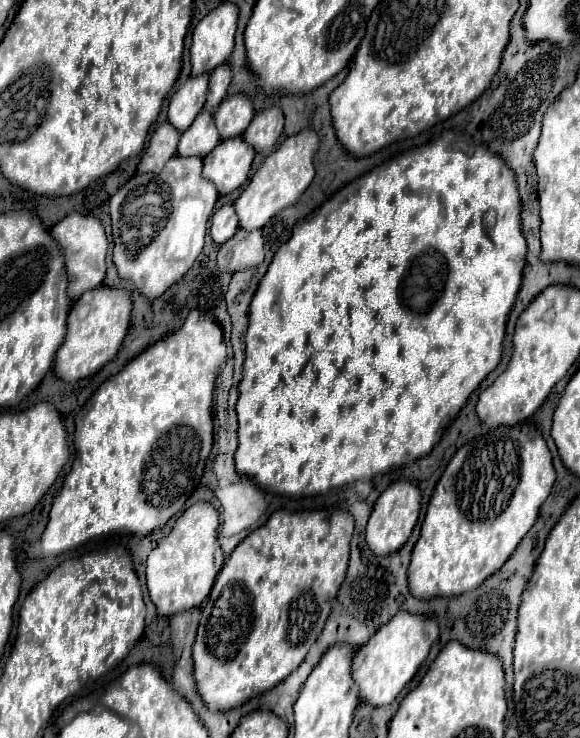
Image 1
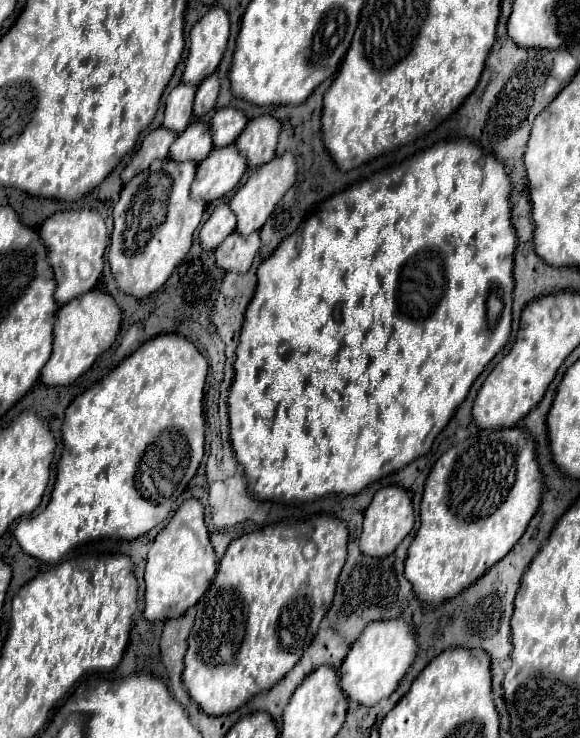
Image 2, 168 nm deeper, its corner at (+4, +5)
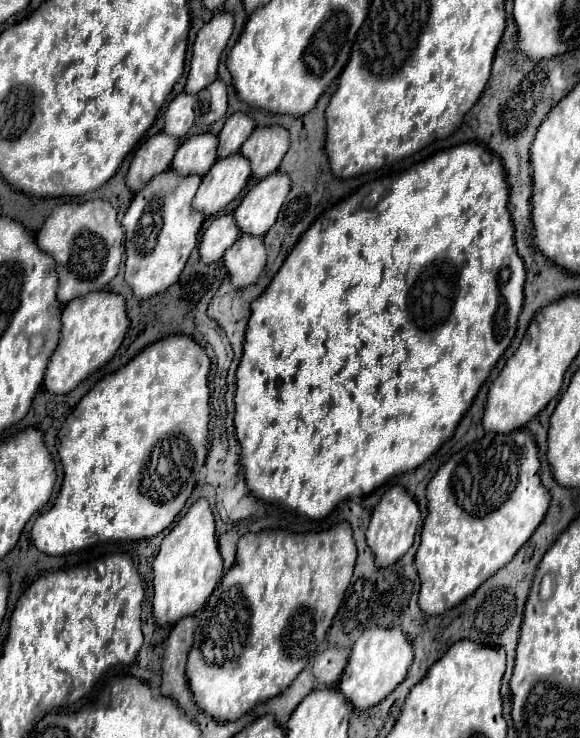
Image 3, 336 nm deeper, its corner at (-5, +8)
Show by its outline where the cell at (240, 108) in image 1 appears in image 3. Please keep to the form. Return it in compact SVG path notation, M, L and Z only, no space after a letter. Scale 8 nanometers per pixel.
M235 112L225 120L223 130L219 132L219 148L217 148L217 156L225 158L231 156L235 152L239 152L239 148L243 146L243 142L249 138L249 134L253 132L255 122L251 116L243 114L243 112Z

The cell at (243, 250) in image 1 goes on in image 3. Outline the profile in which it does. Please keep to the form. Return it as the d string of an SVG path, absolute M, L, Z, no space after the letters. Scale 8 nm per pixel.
M241 234L239 240L225 250L225 268L235 286L253 284L265 268L265 244L259 236Z

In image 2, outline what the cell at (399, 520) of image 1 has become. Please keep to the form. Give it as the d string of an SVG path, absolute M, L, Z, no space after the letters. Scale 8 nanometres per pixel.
M398 485L382 487L380 491L376 491L370 507L364 513L360 551L368 557L388 557L402 543L402 539L412 531L412 527L414 527L414 511L408 493Z

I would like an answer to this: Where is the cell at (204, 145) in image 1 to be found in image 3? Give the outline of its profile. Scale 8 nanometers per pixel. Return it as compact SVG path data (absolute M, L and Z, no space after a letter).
M211 132L195 134L187 138L173 158L173 170L177 174L203 176L217 160L217 136Z

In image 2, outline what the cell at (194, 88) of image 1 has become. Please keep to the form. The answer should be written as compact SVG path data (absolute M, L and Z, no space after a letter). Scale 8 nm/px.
M180 83L174 87L168 97L166 97L166 111L164 111L164 127L182 133L188 123L192 121L192 103L194 103L194 85L184 85Z

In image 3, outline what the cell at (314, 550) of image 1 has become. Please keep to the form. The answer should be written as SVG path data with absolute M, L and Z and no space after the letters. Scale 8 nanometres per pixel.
M339 522L321 534L295 534L289 530L245 534L237 544L233 568L209 596L195 630L195 644L187 662L187 678L195 704L215 720L229 722L241 718L257 702L281 694L325 640L351 582L355 558L357 548L349 522Z

